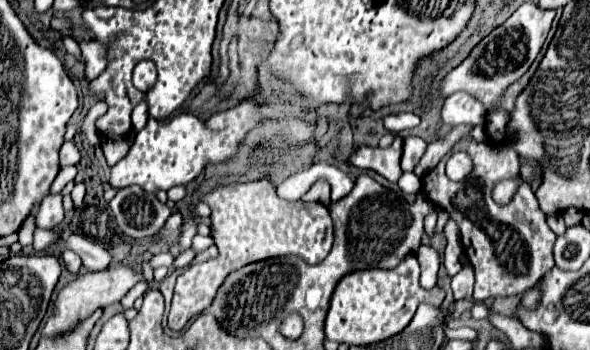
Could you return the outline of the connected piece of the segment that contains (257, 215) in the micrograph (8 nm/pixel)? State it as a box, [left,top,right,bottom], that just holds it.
[168,182,334,332]

